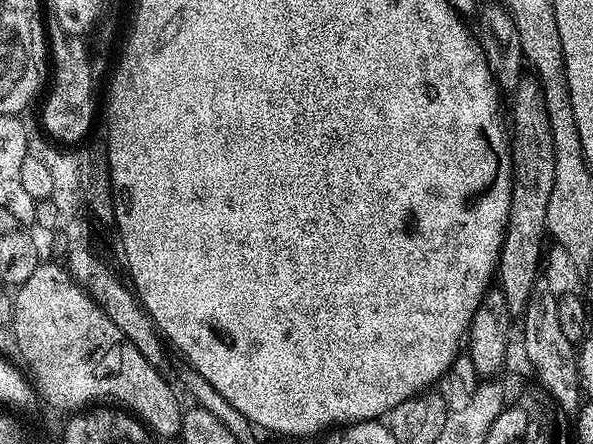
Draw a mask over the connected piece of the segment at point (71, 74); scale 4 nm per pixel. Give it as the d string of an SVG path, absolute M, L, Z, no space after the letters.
M57 20L47 21L46 39L50 45L50 87L44 100L44 128L54 139L76 144L91 130L92 115L96 112L96 84L88 61L90 52L81 37L62 30Z

